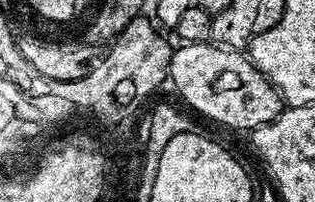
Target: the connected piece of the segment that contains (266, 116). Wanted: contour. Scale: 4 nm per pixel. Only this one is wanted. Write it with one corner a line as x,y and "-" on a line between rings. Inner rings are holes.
211,41
179,45
170,55
168,78
171,83
174,81
179,96
196,113
234,130
253,132
274,121
284,109
278,89
238,48
219,46

